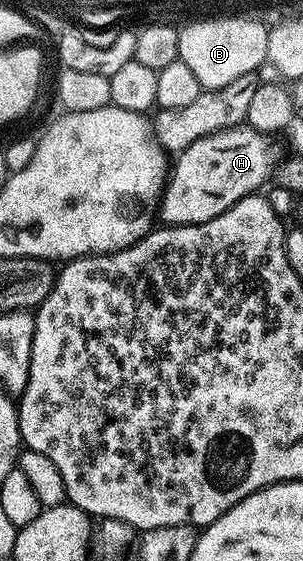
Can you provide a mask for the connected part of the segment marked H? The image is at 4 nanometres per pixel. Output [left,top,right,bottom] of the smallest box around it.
[158,124,274,226]

